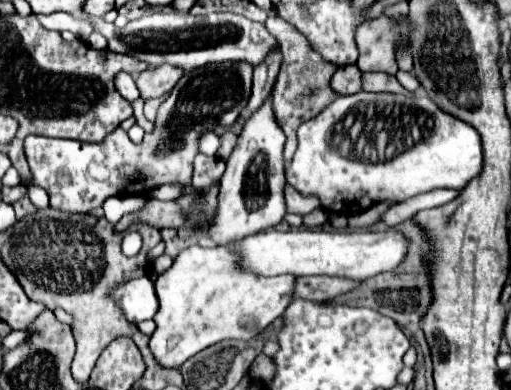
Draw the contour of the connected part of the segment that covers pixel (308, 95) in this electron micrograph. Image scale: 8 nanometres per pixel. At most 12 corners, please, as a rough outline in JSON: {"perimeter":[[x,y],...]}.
{"perimeter":[[277,16],[283,62],[273,86],[275,120],[289,164],[299,124],[329,100],[337,66],[311,52]]}

